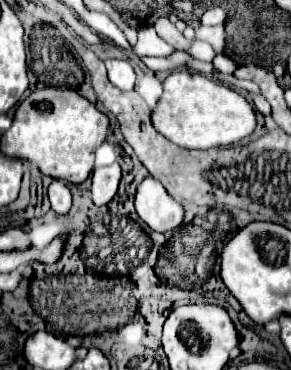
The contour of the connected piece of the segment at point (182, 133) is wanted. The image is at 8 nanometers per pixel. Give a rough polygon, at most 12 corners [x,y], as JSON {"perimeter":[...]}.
{"perimeter":[[189,69],[163,81],[151,121],[187,149],[229,147],[253,103]]}

